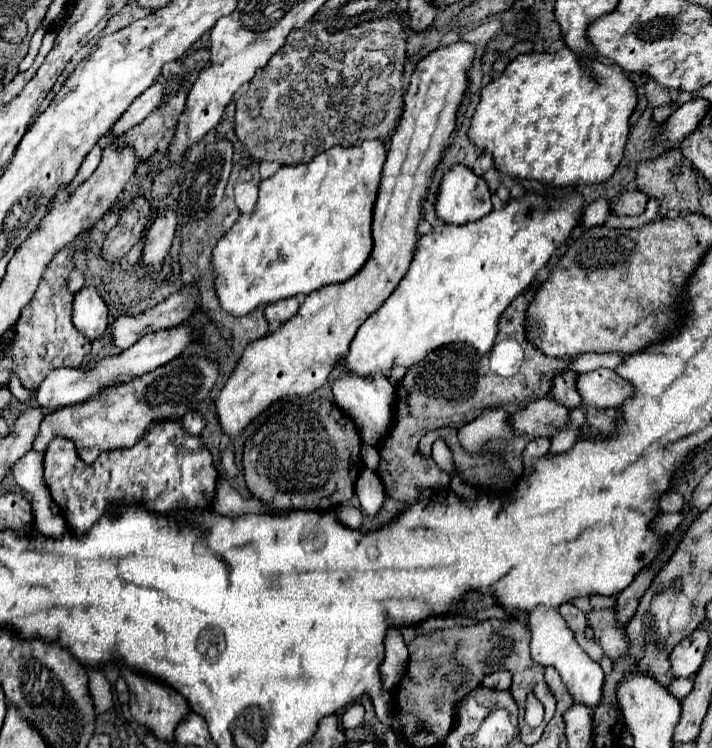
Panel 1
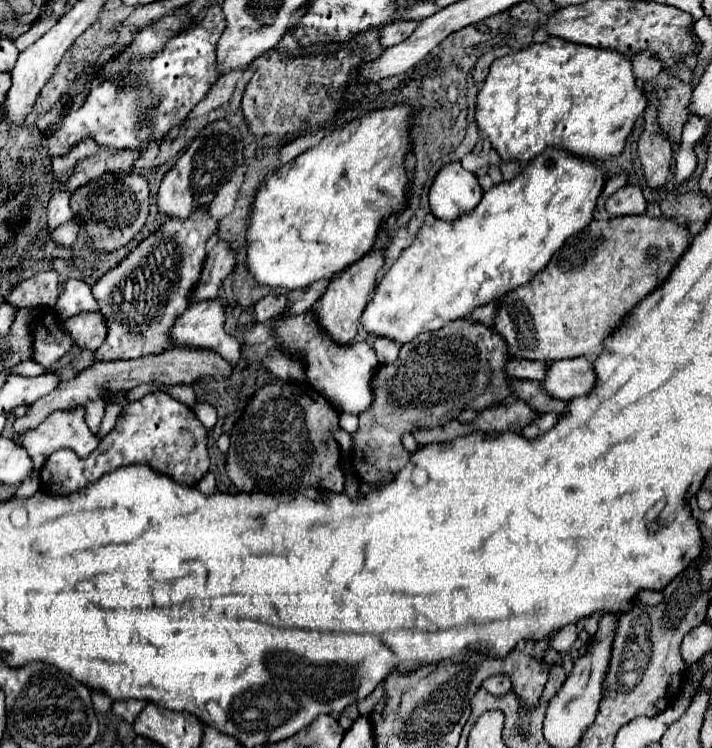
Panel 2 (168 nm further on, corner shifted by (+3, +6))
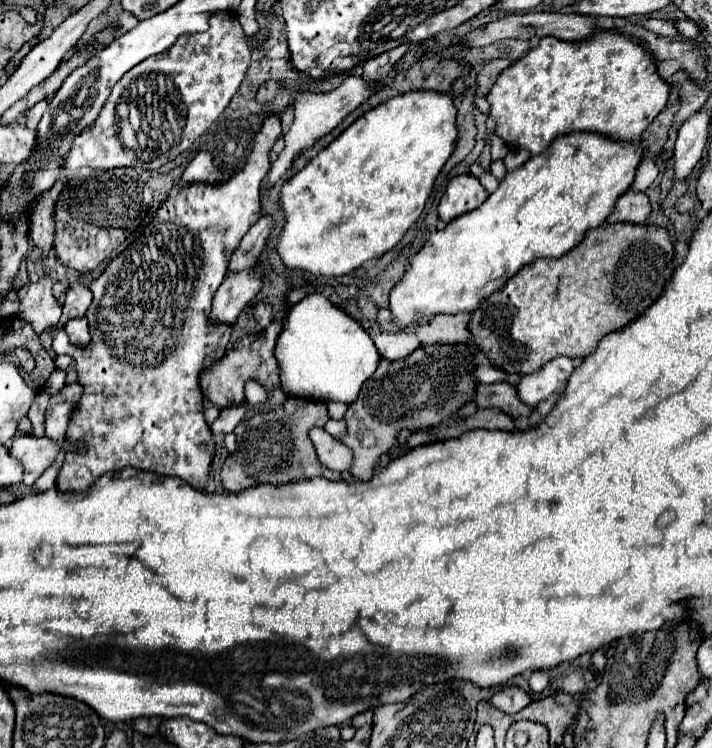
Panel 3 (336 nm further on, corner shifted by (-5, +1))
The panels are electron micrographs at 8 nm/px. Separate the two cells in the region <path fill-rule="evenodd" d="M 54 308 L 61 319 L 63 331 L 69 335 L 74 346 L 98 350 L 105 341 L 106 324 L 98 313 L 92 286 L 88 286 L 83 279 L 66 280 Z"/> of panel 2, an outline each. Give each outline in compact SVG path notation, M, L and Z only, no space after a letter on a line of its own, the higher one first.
M68 279L61 287L59 299L55 303L59 319L72 318L81 312L98 312L97 300L93 297L92 286L83 279Z
M81 312L72 318L62 319L61 326L73 345L81 349L96 351L105 341L106 324L101 313Z

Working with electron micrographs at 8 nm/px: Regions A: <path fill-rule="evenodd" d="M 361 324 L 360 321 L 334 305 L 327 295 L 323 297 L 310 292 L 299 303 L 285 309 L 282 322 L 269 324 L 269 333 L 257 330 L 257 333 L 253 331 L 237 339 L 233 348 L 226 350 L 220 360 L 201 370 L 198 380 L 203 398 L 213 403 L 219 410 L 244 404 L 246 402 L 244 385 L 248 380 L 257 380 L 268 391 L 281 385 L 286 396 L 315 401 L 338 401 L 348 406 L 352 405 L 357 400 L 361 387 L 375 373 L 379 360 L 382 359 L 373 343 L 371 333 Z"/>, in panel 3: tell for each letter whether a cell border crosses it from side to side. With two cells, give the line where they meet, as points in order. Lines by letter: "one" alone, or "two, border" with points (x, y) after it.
A: two, border (282, 322), (280, 332), (273, 347), (273, 356), (276, 359), (280, 384)

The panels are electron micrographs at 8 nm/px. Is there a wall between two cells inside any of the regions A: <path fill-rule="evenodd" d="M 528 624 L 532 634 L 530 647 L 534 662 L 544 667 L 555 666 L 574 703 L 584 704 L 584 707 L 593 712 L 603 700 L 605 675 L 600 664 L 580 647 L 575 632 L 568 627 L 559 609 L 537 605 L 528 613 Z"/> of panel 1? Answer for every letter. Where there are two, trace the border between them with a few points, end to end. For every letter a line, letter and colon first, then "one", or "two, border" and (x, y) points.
A: one

